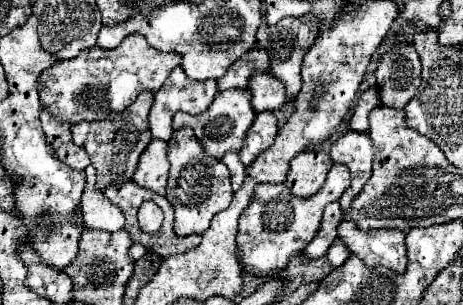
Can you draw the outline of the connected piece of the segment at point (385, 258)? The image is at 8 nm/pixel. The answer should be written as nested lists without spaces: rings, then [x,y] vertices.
[[[342,220],[338,226],[340,240],[348,246],[348,250],[358,256],[366,266],[384,266],[394,272],[406,270],[406,234],[400,230],[370,230],[362,232],[352,226],[350,220]]]

